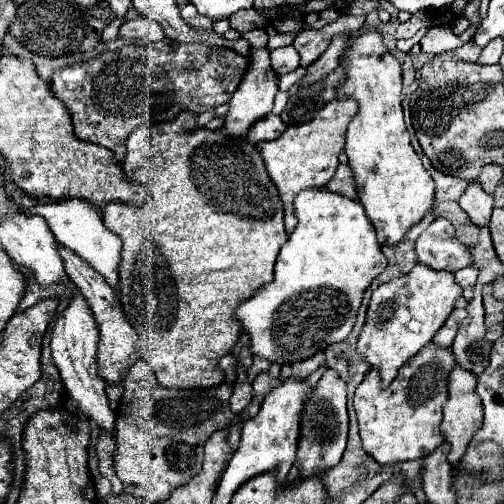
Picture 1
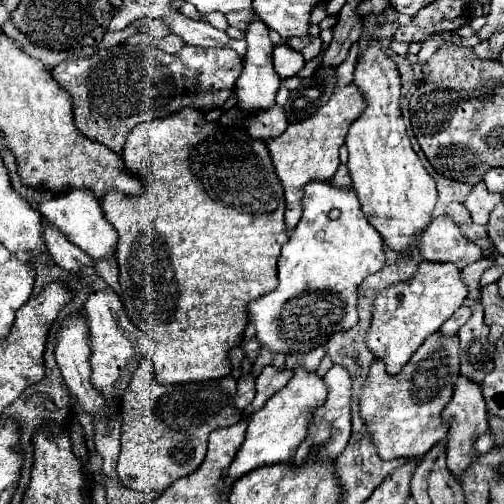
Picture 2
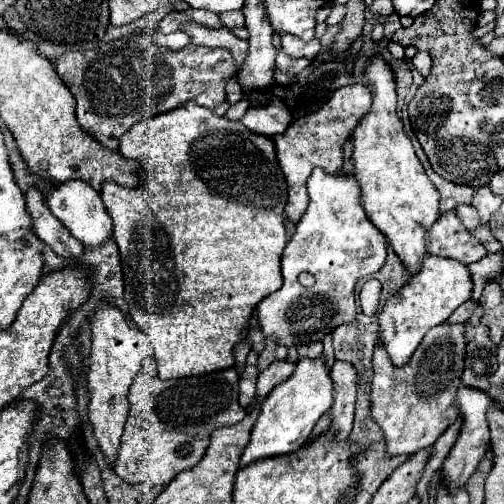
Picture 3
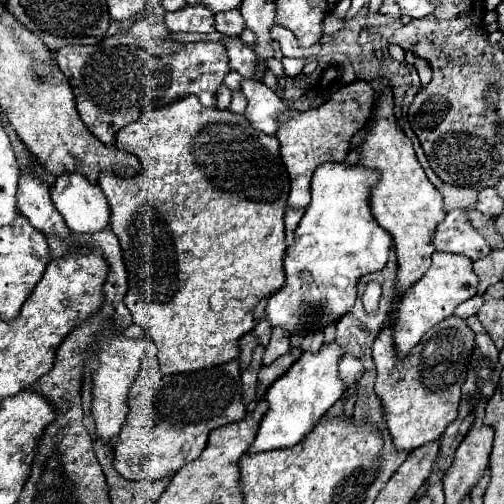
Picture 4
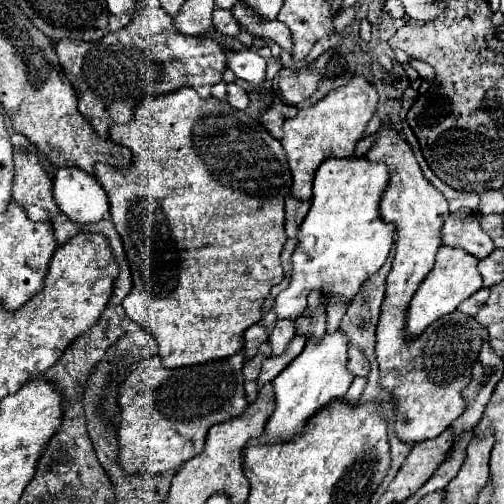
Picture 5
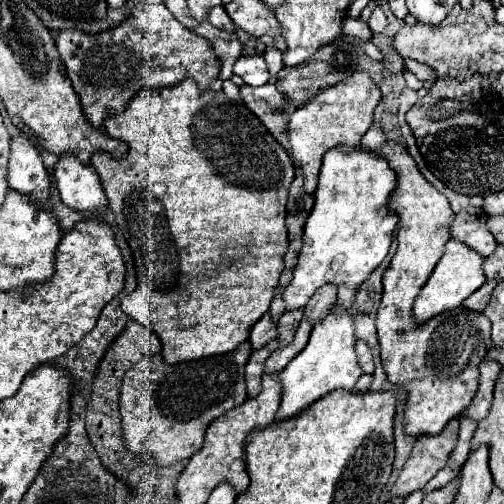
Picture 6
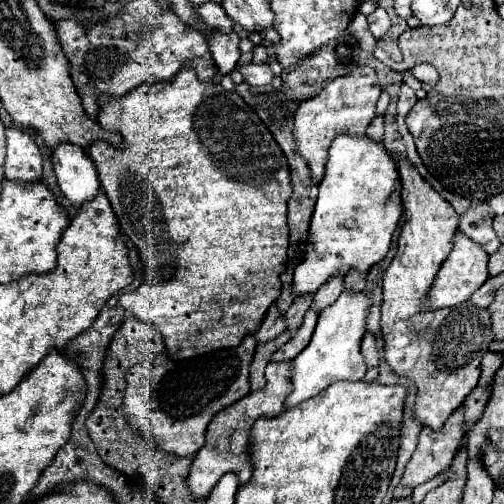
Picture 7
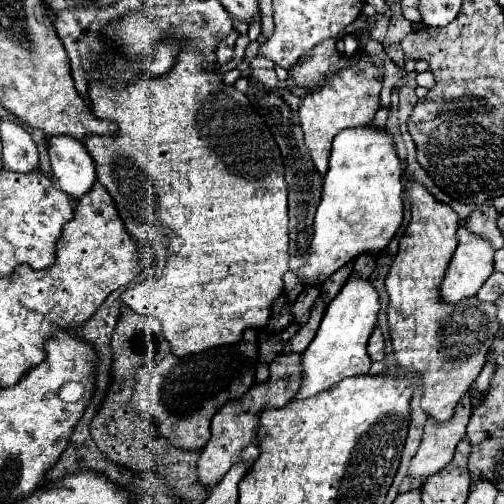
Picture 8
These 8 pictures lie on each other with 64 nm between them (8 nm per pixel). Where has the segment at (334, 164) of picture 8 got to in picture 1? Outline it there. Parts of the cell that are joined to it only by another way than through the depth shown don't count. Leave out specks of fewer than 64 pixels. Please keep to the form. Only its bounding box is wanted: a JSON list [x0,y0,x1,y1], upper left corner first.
[234,188,388,366]

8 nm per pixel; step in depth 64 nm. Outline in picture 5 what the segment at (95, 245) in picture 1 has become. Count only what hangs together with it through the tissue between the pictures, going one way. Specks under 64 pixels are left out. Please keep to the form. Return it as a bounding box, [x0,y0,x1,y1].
[54,168,110,226]

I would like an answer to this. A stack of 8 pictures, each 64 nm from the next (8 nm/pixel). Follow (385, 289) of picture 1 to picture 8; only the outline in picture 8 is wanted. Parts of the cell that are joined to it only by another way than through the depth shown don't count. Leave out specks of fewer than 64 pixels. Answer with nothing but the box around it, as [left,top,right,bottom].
[440,226,494,304]

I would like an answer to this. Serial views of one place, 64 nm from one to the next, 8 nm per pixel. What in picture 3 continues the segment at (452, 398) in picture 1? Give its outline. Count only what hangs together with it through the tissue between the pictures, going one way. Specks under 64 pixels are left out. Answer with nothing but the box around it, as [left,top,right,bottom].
[444,386,490,488]

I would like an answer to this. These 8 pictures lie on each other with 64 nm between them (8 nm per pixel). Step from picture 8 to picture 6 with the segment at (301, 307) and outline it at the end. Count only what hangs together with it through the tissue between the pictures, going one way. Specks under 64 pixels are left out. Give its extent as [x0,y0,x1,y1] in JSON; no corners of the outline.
[276,310,302,350]

